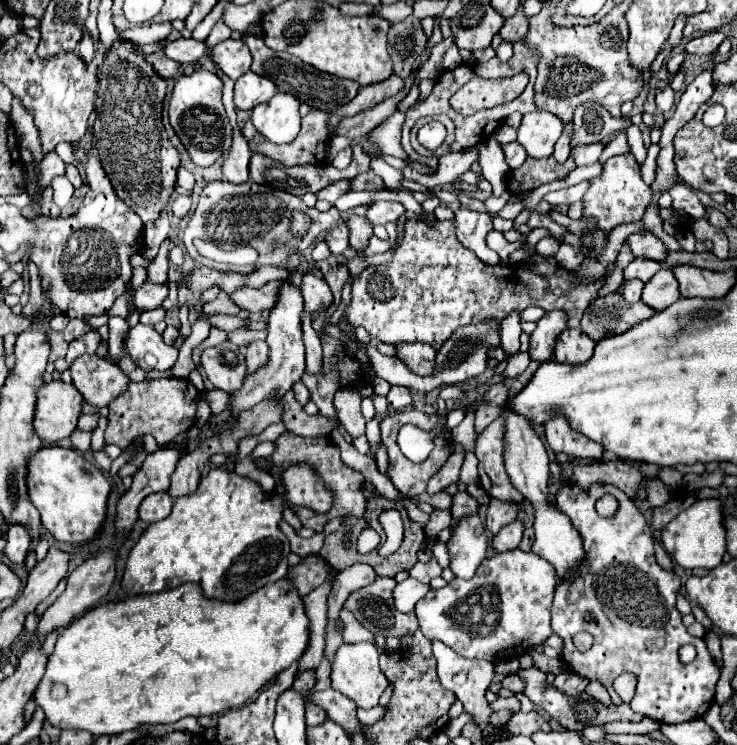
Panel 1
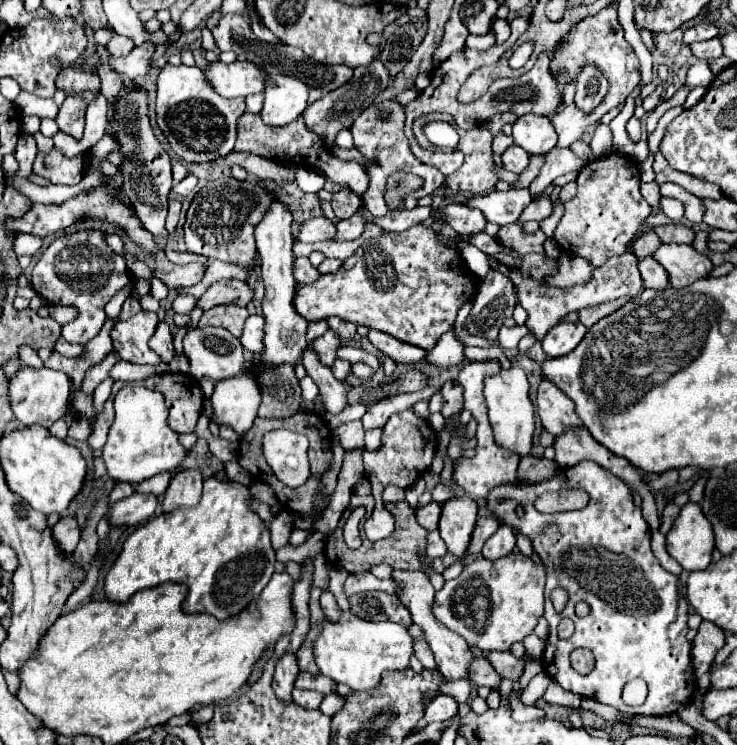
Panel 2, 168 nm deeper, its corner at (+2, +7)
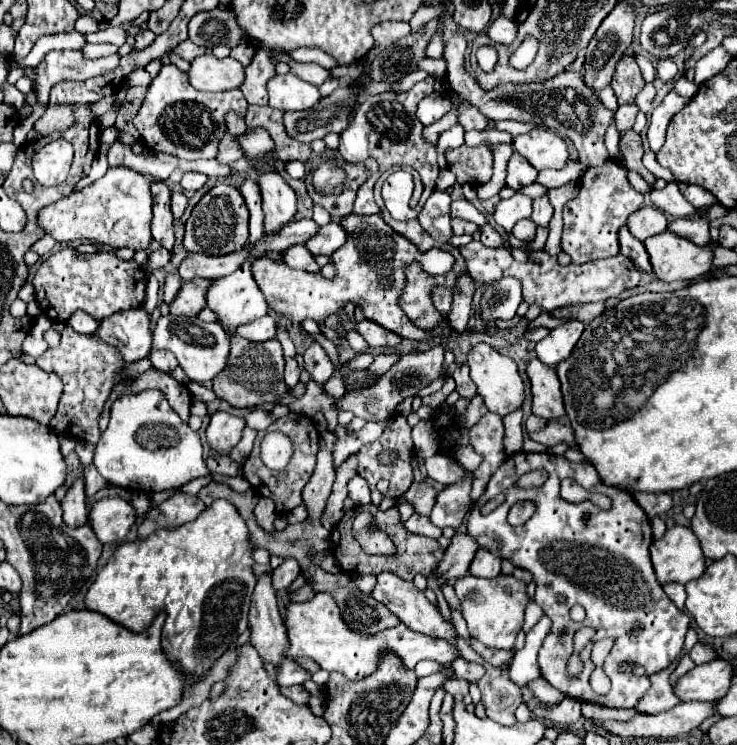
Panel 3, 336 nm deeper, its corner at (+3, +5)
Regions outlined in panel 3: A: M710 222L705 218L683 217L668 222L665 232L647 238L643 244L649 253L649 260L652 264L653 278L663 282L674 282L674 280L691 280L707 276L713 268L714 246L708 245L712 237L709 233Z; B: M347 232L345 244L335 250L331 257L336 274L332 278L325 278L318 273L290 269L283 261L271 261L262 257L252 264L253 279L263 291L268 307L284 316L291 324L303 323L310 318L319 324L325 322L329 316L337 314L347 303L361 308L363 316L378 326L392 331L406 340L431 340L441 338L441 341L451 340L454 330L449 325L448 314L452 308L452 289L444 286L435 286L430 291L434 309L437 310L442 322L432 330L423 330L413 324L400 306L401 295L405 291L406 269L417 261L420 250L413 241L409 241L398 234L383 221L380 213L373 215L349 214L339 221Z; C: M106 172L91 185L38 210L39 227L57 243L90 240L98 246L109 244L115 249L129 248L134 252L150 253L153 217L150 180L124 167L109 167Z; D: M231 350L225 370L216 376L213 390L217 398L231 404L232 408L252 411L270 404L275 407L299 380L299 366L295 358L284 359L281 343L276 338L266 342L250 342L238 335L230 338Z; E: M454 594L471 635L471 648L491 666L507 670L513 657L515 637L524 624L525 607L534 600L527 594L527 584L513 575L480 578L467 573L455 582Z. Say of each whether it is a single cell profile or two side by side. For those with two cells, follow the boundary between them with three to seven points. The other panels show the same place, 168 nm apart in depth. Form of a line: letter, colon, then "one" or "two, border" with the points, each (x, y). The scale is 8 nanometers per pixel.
A: two, border (667, 231), (685, 237), (697, 245), (707, 245)
B: one
C: one
D: two, border (286, 359), (283, 368), (283, 378), (289, 389)
E: two, border (471, 639), (477, 639), (490, 647), (512, 650)

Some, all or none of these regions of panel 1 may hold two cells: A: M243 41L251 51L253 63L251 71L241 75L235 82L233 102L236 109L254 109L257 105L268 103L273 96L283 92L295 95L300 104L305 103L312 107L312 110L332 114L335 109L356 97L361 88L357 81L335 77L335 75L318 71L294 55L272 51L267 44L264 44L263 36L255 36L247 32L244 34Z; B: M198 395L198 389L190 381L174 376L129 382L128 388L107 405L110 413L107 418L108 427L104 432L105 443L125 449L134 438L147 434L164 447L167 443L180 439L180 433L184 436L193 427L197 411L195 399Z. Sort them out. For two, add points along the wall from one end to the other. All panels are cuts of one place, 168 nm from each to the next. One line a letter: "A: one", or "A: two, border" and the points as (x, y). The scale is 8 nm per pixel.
A: two, border (251, 71), (253, 70), (265, 76), (281, 91)
B: one

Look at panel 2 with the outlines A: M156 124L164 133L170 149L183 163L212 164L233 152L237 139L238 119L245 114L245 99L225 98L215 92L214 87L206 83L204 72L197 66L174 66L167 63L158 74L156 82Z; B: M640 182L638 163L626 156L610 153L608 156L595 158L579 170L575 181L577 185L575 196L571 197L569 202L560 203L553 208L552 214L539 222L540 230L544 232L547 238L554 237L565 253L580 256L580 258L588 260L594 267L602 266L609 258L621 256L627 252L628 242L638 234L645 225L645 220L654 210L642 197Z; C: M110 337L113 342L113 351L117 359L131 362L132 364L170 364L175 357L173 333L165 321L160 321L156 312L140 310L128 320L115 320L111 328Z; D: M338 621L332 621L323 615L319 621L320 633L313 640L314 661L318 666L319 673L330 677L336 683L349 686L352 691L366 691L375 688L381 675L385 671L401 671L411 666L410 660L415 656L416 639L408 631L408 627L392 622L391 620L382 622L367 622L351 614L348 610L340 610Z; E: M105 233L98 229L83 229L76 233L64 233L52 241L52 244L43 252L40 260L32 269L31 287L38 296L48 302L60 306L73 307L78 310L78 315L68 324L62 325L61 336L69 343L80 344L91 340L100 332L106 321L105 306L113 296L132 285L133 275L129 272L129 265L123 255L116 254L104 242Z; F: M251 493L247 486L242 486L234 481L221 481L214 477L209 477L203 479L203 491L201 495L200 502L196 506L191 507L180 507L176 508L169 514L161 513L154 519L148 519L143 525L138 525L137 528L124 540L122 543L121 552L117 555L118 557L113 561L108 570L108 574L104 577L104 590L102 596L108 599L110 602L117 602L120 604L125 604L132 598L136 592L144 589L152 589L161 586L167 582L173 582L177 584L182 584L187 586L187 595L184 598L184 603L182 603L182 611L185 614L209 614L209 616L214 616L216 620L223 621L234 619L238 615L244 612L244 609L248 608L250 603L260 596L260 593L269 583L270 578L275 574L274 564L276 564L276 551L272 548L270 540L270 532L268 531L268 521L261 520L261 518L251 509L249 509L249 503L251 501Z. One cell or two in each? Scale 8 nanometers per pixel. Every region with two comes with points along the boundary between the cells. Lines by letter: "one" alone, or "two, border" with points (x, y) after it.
A: one
B: two, border (565, 204), (564, 212), (554, 229), (553, 236)
C: two, border (159, 322), (148, 340), (148, 345), (161, 362)
D: one
E: one
F: one

